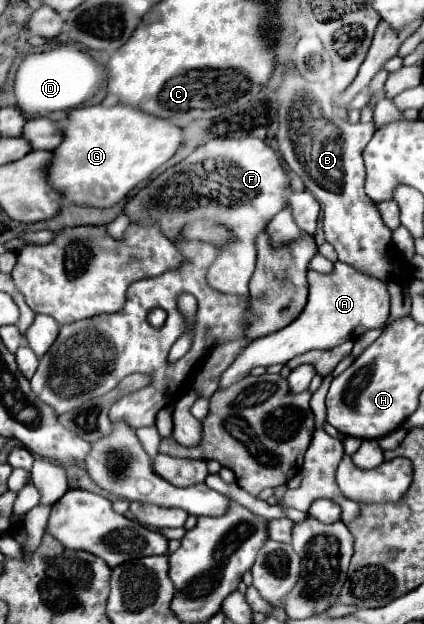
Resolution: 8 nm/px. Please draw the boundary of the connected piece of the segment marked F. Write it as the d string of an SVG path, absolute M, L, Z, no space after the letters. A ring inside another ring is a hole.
M219 137L219 139L213 139L213 141L197 147L187 159L183 159L175 167L169 167L167 171L163 171L157 179L149 181L149 185L145 189L141 189L141 193L137 193L127 203L125 213L131 217L133 223L145 223L145 225L159 223L163 233L171 241L175 241L179 237L179 231L187 221L193 221L197 217L213 217L213 221L223 221L229 229L233 229L237 241L235 241L235 245L225 247L219 253L219 257L207 271L207 281L215 291L245 295L251 273L255 269L255 257L257 257L255 243L253 243L255 235L271 221L273 215L277 215L283 207L289 205L287 189L289 189L287 173L283 171L275 151L271 147L267 147L261 139L255 139L255 137L221 139Z

